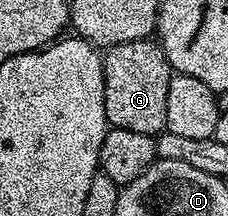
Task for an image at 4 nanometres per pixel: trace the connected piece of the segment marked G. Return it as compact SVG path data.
M152 38L140 39L139 41L123 41L121 45L115 45L104 52L103 62L103 97L105 98L105 122L109 127L118 127L119 129L131 129L131 133L143 133L144 135L158 136L165 131L165 122L167 121L167 89L169 82L173 80L174 72L169 66L167 57L163 53L160 42Z

